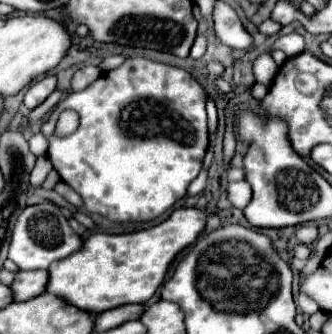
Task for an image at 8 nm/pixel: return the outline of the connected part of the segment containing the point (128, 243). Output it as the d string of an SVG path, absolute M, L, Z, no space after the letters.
M191 207L191 209L177 209L163 223L143 229L143 231L123 233L123 235L91 233L85 239L85 245L81 251L73 253L67 259L55 261L49 267L49 279L45 285L45 293L51 293L51 295L71 303L73 307L77 307L81 311L89 311L89 313L103 313L105 309L113 309L113 307L129 305L129 303L145 303L149 297L153 297L157 287L163 283L173 257L187 245L195 243L195 239L203 227L205 227L205 213Z

